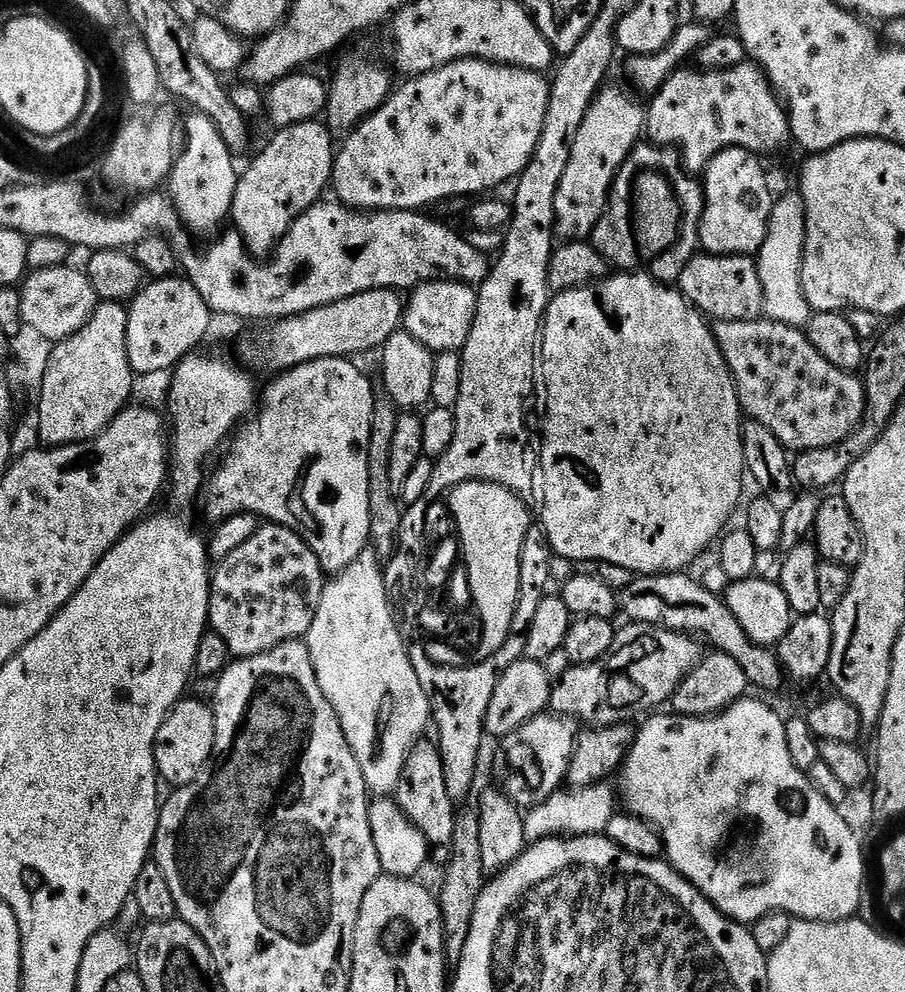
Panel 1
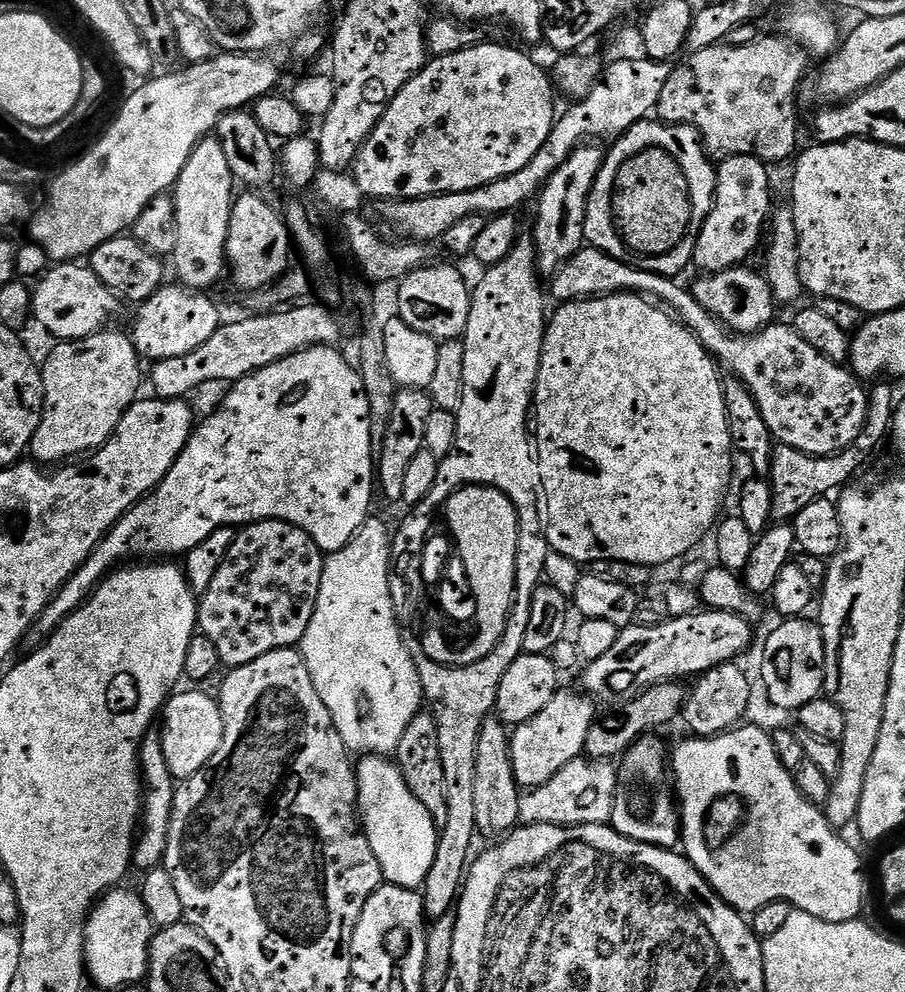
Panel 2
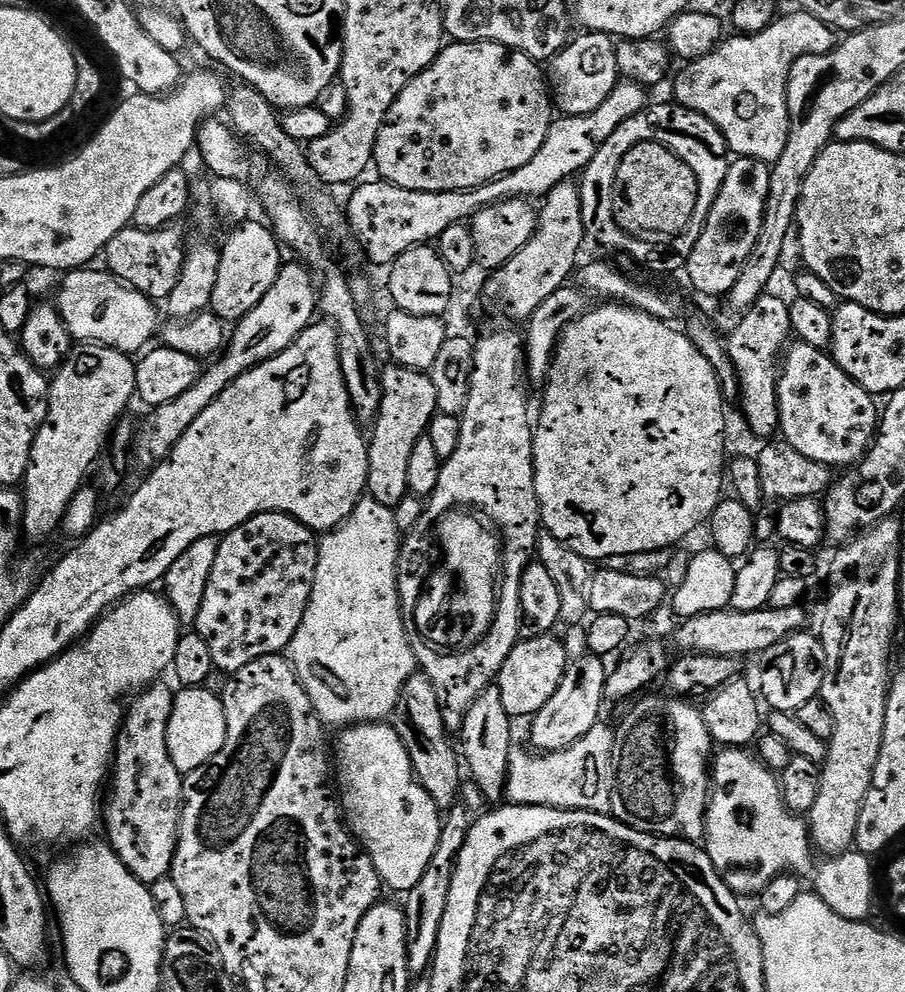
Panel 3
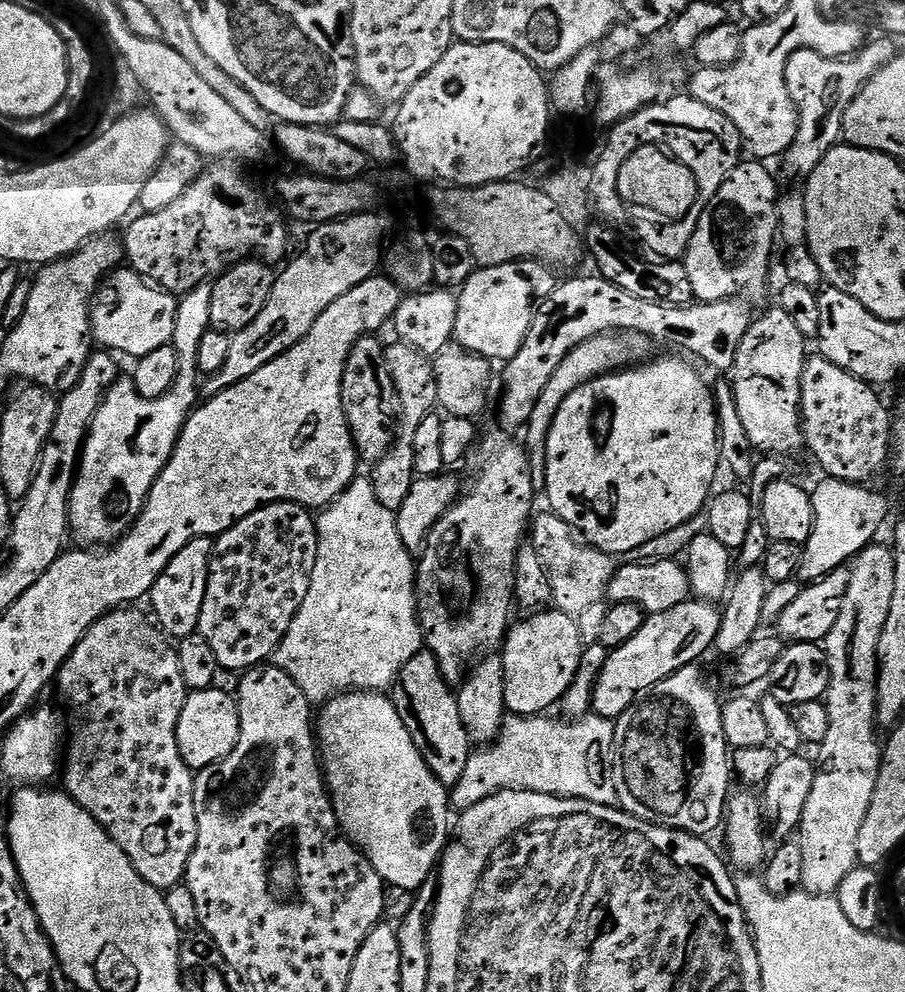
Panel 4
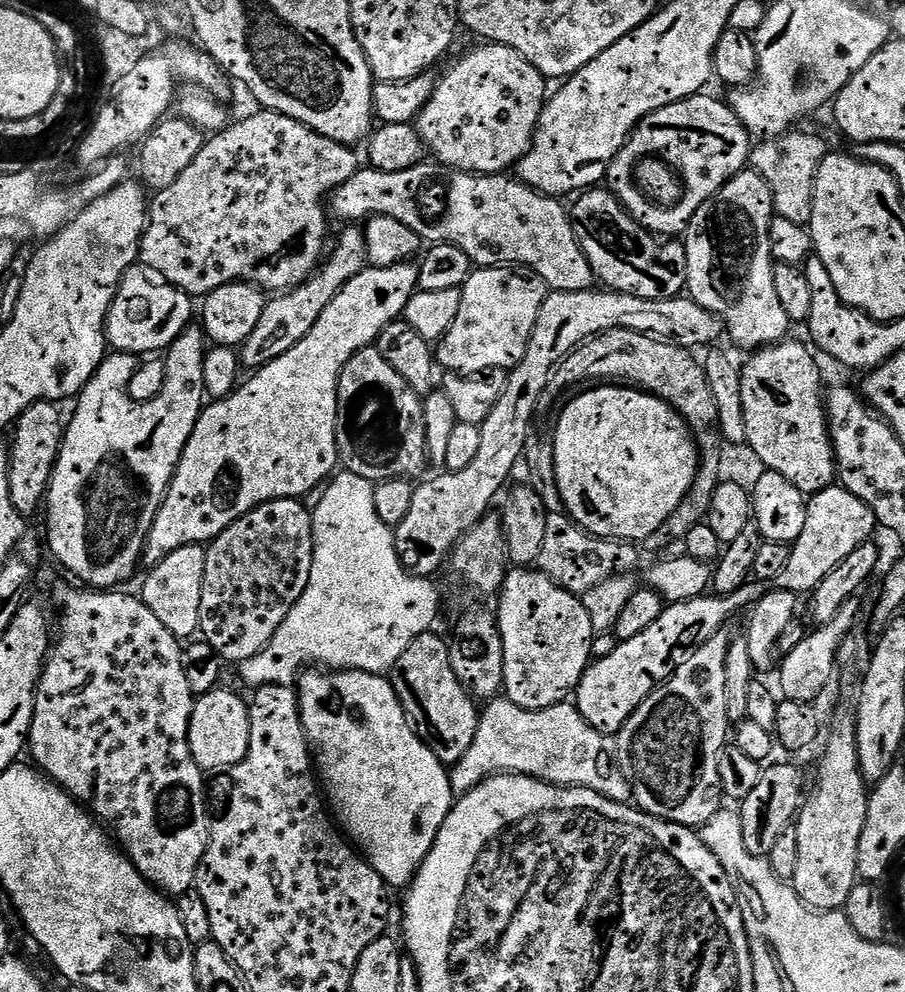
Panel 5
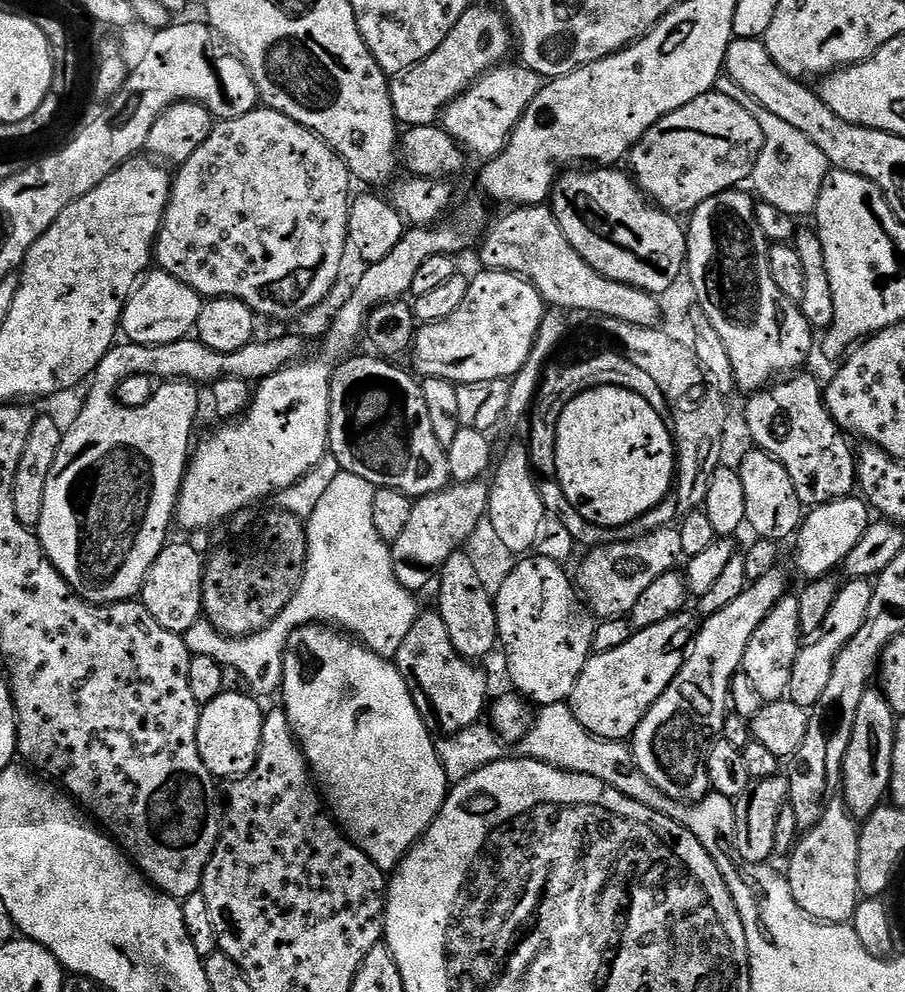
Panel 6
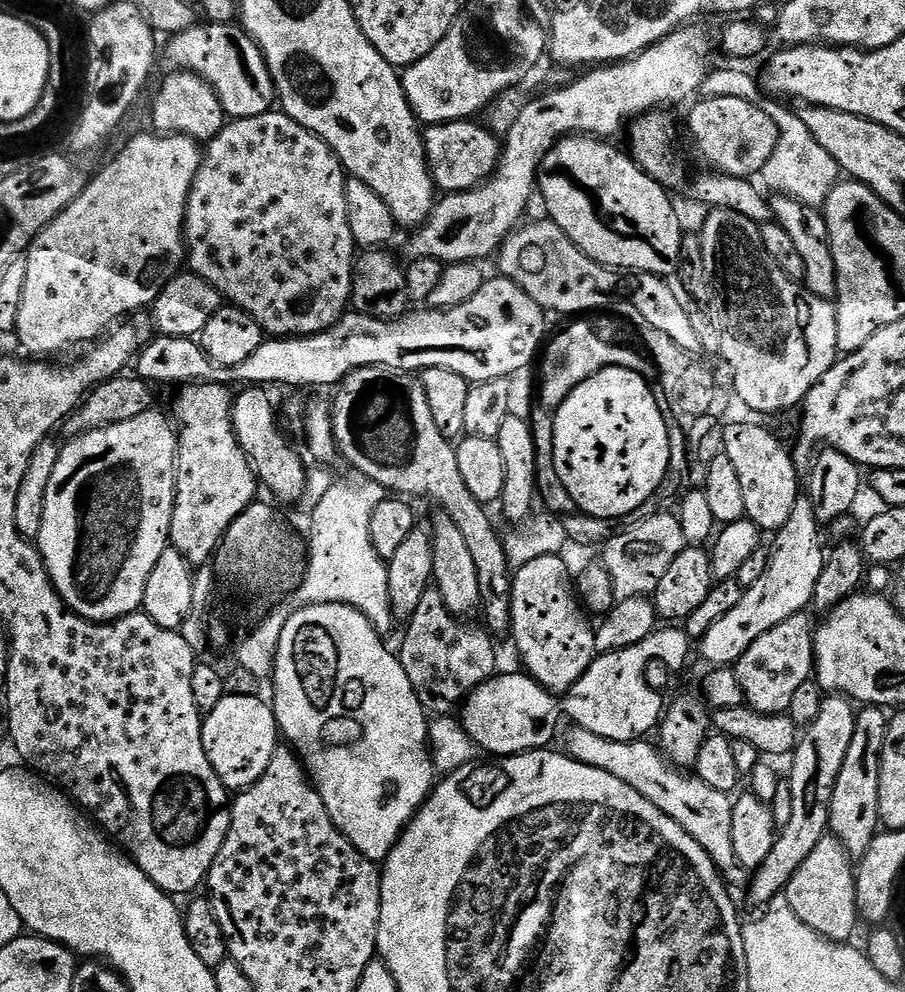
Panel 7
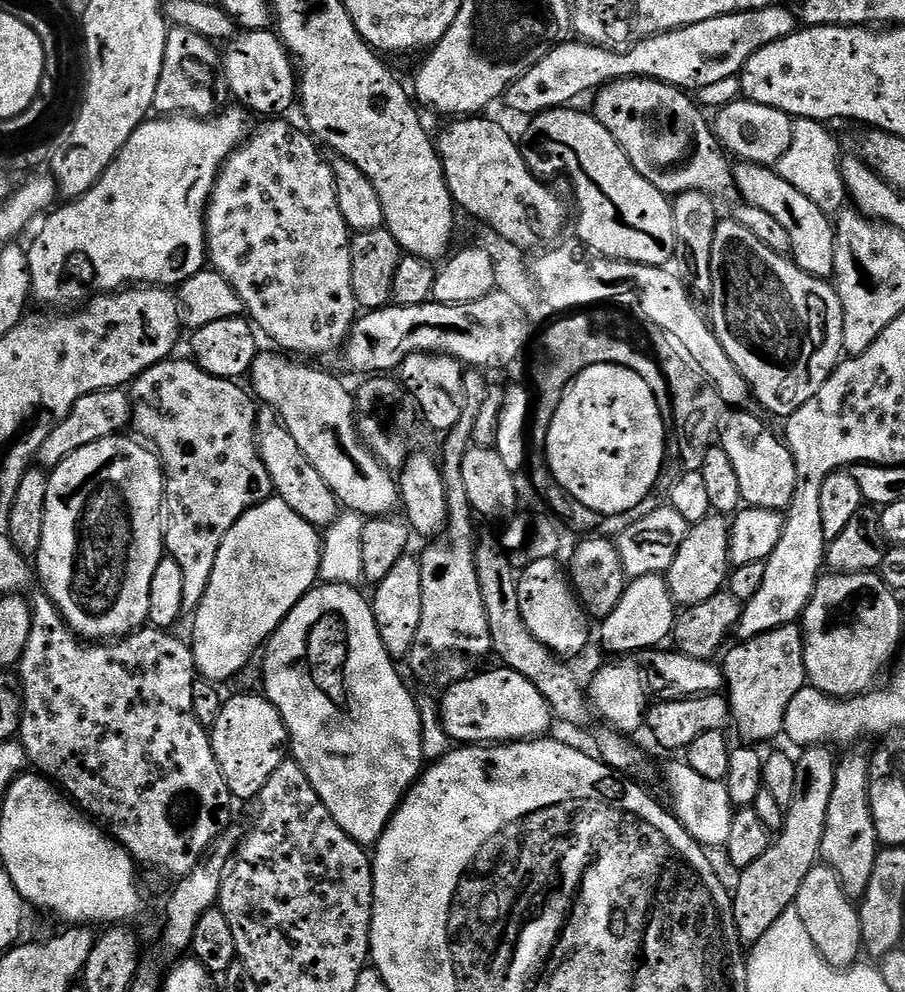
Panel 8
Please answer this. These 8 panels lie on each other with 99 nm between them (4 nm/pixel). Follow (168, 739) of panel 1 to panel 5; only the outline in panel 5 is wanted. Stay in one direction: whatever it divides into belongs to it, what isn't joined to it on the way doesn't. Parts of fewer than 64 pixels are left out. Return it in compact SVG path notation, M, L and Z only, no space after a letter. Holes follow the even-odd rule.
M224 686L216 691L199 697L192 705L190 718L190 754L194 754L194 762L205 774L231 770L250 750L250 714L249 701L243 700L236 692L227 692Z

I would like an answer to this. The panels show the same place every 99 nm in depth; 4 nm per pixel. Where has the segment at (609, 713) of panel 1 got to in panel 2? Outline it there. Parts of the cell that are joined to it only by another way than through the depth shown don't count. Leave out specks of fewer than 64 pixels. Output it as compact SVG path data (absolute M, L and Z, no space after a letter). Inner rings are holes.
M697 610L688 616L664 618L661 624L640 624L633 622L627 628L620 629L618 642L602 658L591 661L584 672L583 691L597 701L623 702L632 699L650 686L663 684L666 680L679 681L680 676L699 677L719 664L733 663L752 644L752 628L749 617L736 612L718 612L715 610Z

